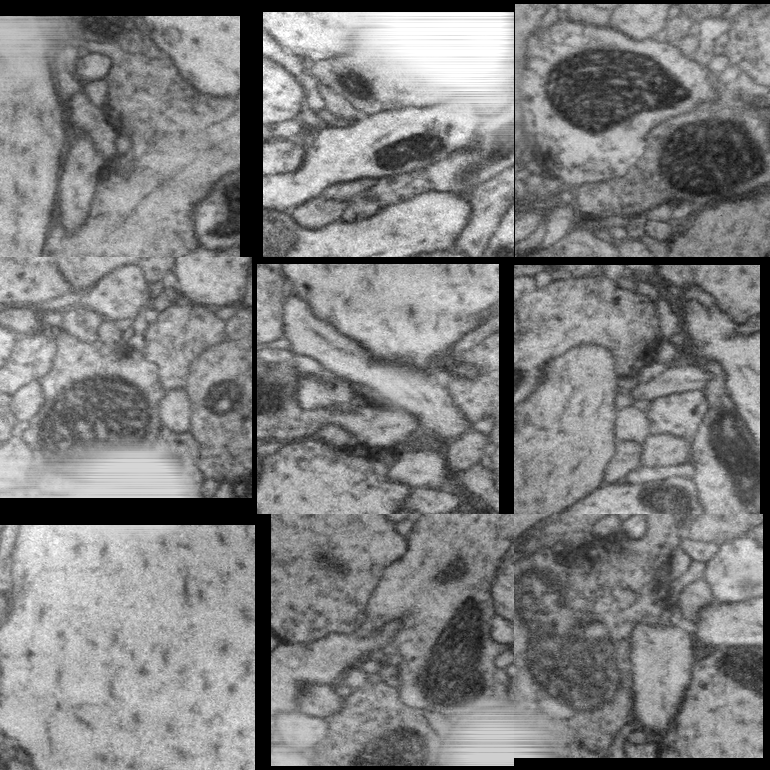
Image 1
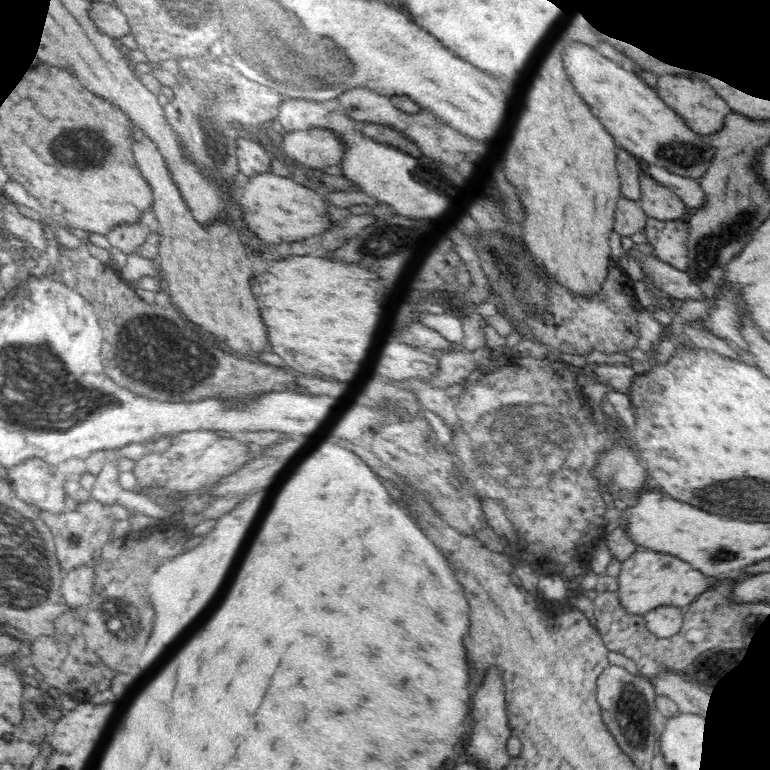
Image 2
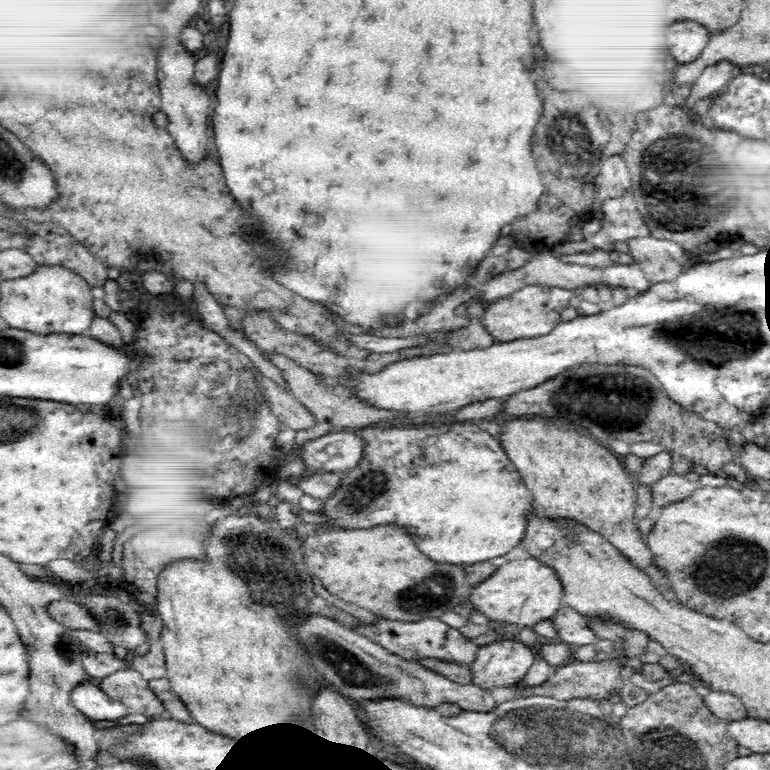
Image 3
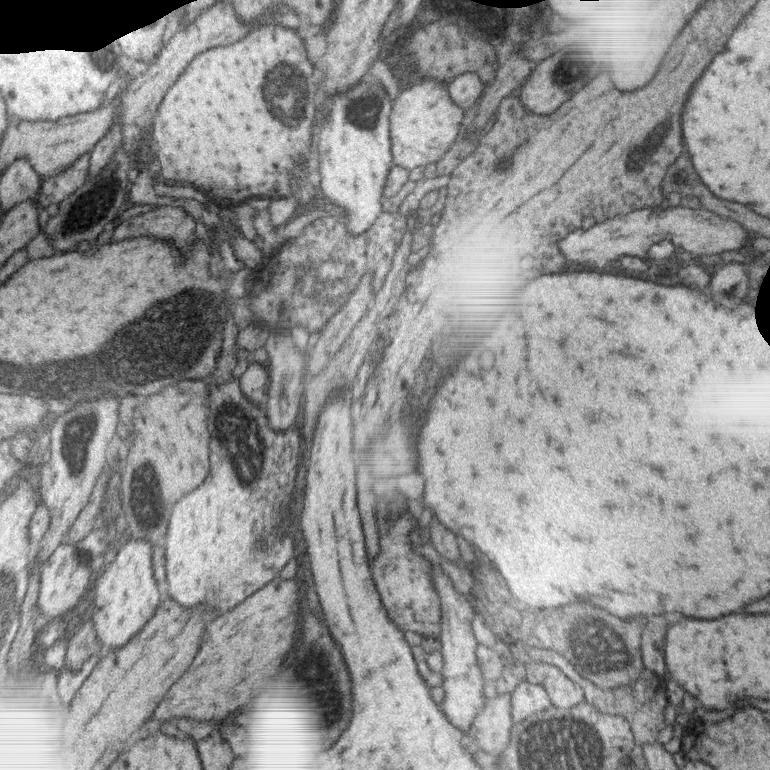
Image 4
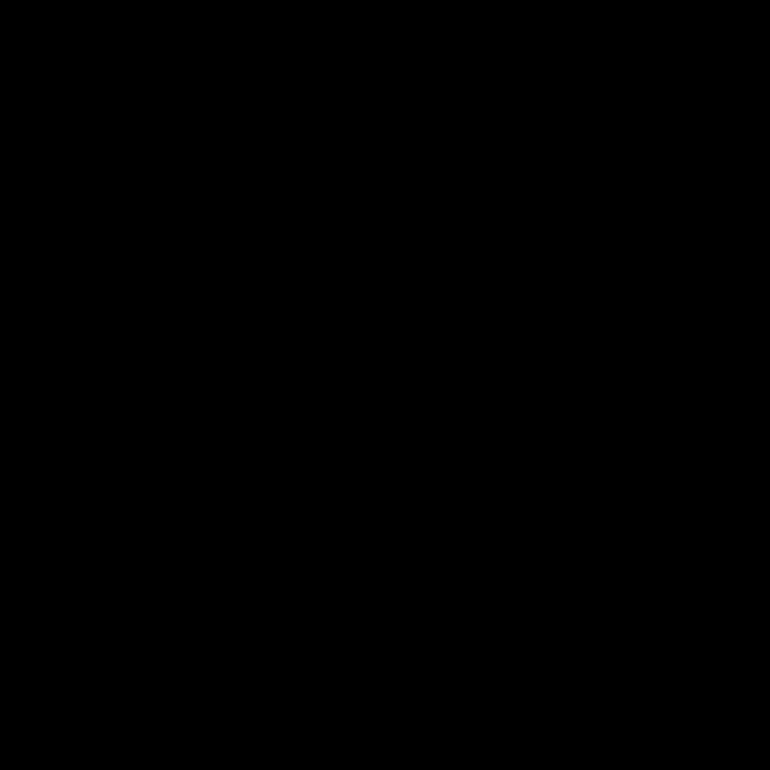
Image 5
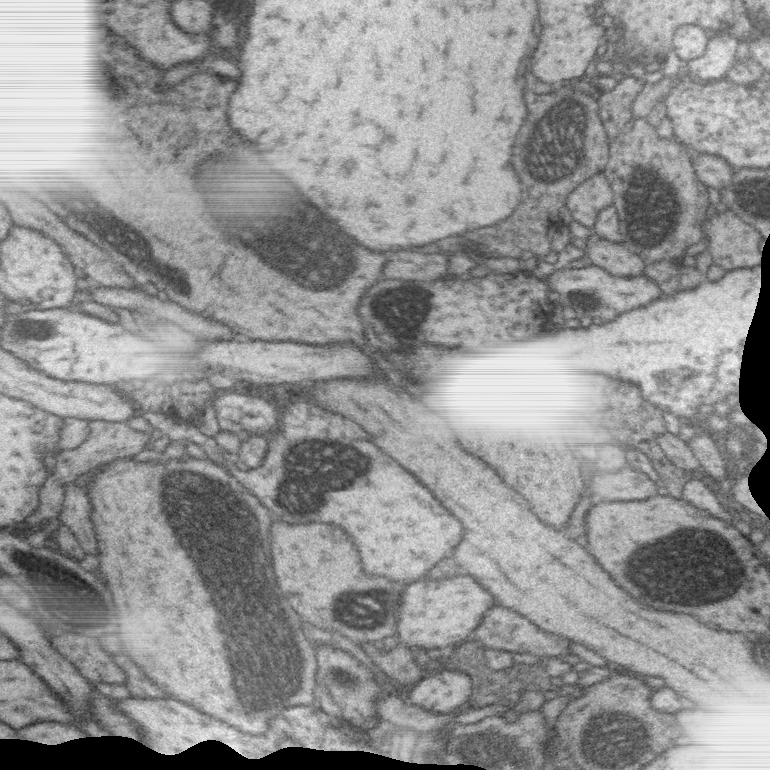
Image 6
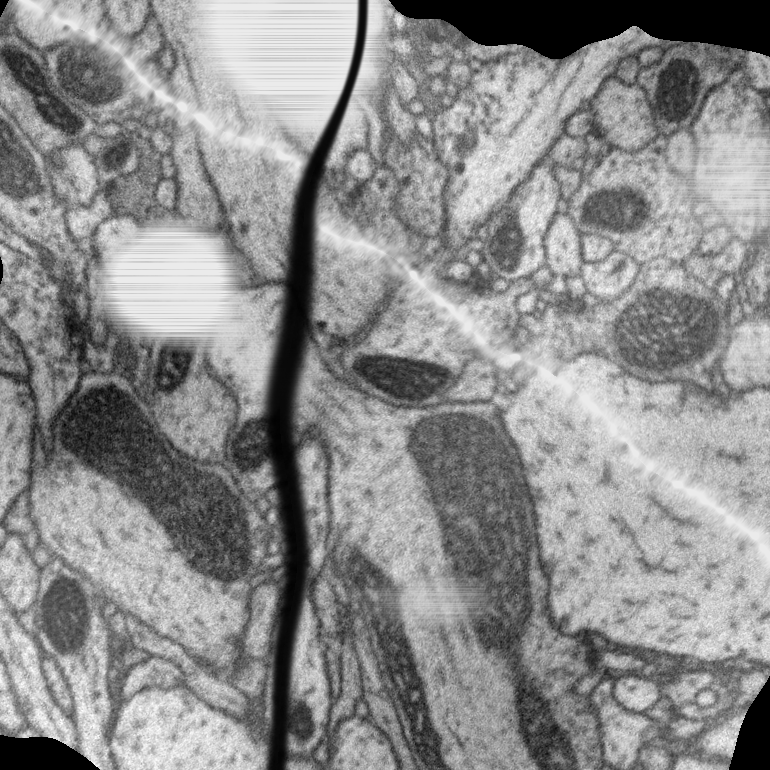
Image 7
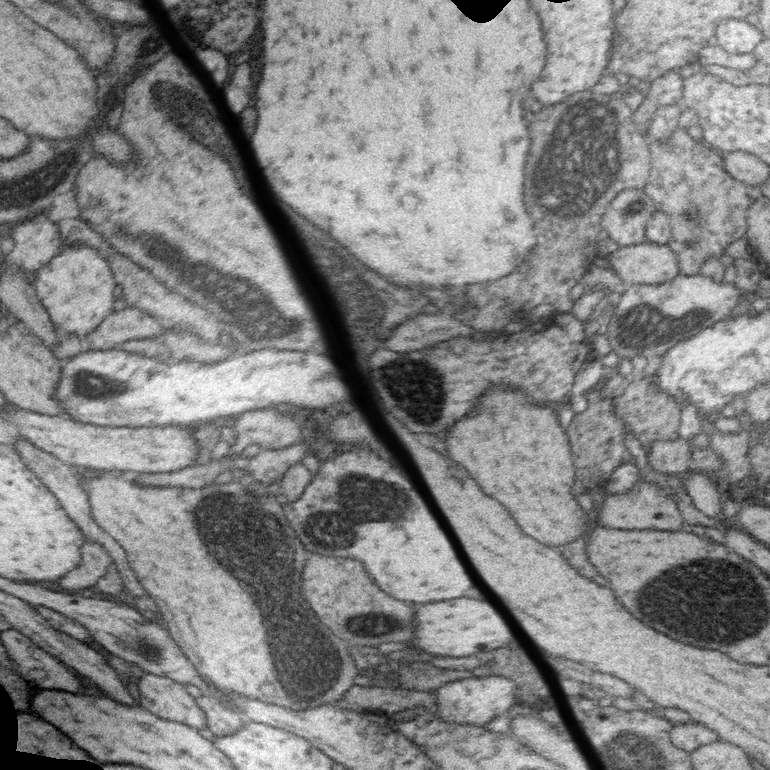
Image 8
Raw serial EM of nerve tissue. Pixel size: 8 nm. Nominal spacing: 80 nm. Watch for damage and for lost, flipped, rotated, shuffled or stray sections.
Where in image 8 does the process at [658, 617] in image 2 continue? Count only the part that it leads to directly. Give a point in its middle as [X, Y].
[36, 244]

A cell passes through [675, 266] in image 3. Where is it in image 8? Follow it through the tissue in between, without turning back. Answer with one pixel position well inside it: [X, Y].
[640, 264]

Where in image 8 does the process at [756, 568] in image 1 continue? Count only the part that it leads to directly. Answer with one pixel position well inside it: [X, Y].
[76, 288]

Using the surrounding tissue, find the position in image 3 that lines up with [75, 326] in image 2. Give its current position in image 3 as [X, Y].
[697, 395]

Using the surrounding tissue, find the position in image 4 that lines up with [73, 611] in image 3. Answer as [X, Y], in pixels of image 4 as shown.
[107, 166]

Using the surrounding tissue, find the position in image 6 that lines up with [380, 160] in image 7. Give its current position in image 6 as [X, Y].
[619, 441]

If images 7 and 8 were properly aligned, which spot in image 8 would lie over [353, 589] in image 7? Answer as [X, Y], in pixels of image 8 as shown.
[234, 321]

